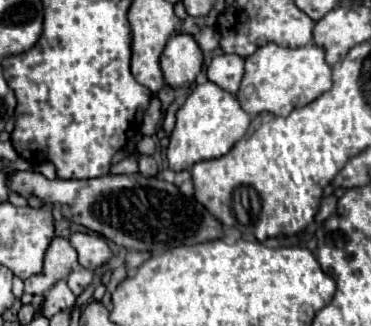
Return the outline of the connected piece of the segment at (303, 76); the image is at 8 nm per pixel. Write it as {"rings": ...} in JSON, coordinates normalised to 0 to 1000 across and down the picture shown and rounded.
{"rings":[[[714,135],[660,178],[660,233],[650,245],[639,307],[671,356],[693,356],[704,344],[774,356],[784,337],[827,325],[887,270],[892,209],[860,141],[827,135],[811,147],[757,147],[747,135]]]}

